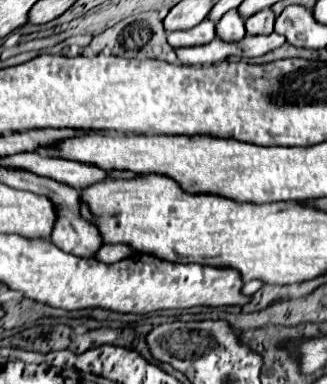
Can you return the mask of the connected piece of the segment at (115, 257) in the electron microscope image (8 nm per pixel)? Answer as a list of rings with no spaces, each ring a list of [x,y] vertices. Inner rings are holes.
[[[116,244],[116,246],[102,246],[100,254],[98,254],[98,260],[106,262],[106,264],[112,264],[112,262],[124,260],[128,256],[132,256],[132,248],[124,246],[124,244]]]

